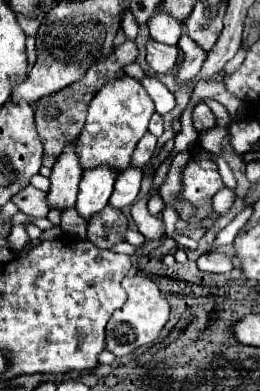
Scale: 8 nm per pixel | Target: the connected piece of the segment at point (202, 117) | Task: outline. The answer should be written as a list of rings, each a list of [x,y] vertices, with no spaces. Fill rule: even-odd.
[[[200,102],[196,108],[194,108],[194,126],[196,126],[196,130],[206,130],[206,128],[214,128],[216,126],[216,120],[214,120],[214,114],[212,114],[212,110],[204,104],[204,102]]]

